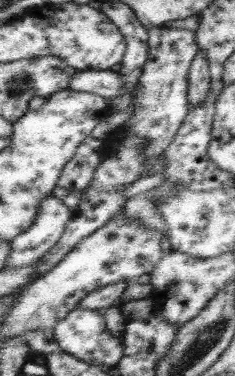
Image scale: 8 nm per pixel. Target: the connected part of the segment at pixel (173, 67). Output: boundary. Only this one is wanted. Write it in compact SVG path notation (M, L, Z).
M166 26L149 27L148 48L149 58L143 65L138 80L138 91L133 96L135 112L122 126L132 130L137 136L146 138L146 164L149 174L162 172L161 154L189 114L188 104L188 72L192 60L199 52L199 45L195 41L195 31L187 29L173 29Z

